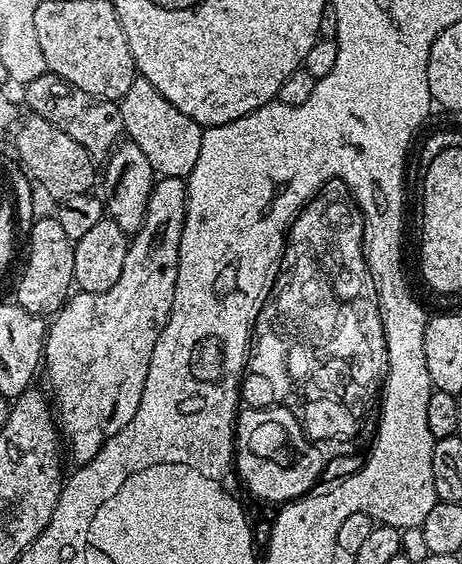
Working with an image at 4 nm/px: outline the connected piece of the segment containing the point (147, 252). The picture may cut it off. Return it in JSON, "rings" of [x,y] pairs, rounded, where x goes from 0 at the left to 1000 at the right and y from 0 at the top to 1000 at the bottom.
{"rings":[[[346,316],[323,349],[323,371],[305,406],[281,418],[271,472],[262,477],[262,491],[253,491],[253,505],[227,520],[171,516],[156,521],[108,567],[93,610],[89,665],[102,670],[100,691],[156,823],[177,824],[201,817],[219,789],[227,789],[236,775],[262,768],[262,761],[288,746],[297,718],[305,718],[305,690],[314,690],[314,668],[323,661],[323,633],[331,633],[340,598],[348,598],[348,583],[357,583],[357,569],[366,569],[366,555],[374,548],[392,406],[400,399],[403,376],[403,323],[396,317]]]}

